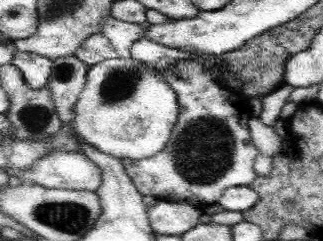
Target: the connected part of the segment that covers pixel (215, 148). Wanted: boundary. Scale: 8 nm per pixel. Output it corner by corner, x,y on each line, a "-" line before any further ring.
178,59
161,74
177,94
180,112
169,142
161,153
141,161
123,160
123,166
139,193
144,197
154,196
157,200
167,202
185,202
203,209
218,202
225,189
250,187
258,177
254,165
259,157
259,150
255,148
248,129
248,122
252,118
249,102
232,89
219,85
203,71
195,59

